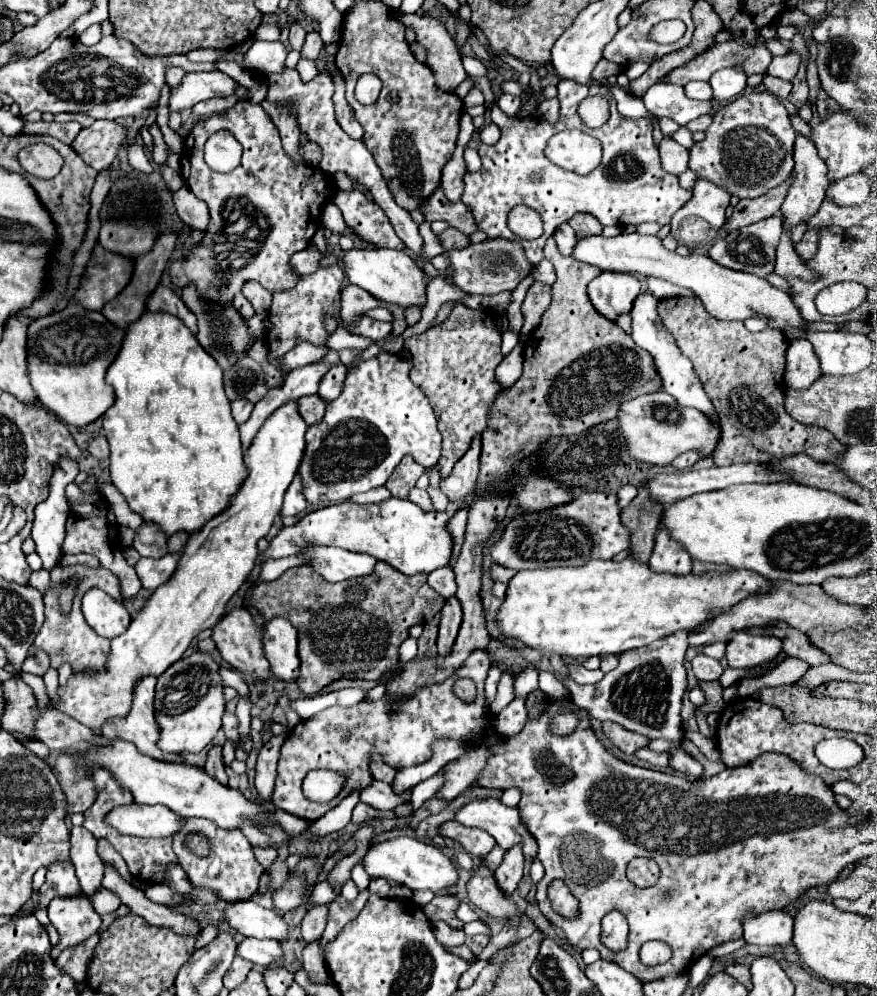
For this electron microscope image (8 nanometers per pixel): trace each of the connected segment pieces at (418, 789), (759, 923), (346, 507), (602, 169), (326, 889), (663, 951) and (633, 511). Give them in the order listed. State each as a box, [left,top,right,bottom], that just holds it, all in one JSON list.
[[412,770,444,810],[742,910,792,946],[250,498,458,580],[462,80,692,264],[306,880,336,908],[640,940,672,966],[622,486,662,562]]

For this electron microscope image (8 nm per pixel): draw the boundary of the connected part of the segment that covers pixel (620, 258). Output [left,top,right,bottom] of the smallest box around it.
[572,232,806,332]

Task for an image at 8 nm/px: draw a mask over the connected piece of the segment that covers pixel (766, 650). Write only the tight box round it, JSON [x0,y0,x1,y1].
[726,632,782,668]

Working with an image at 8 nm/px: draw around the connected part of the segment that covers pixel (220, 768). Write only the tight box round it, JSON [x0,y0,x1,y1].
[204,746,228,784]

